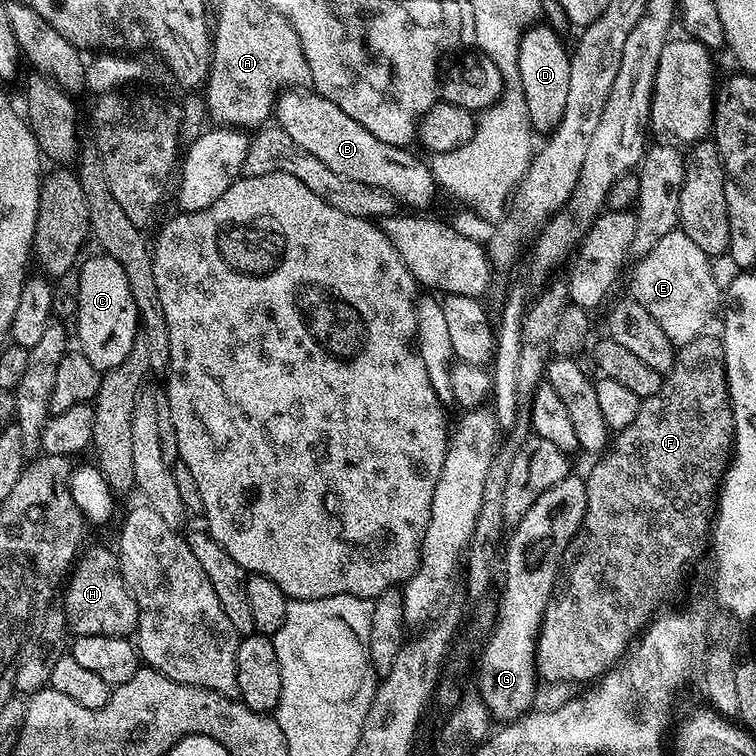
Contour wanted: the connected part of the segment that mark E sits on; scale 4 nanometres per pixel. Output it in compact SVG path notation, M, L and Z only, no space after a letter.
M682 231L671 232L662 238L656 246L642 259L635 261L636 269L632 272L631 299L638 301L646 310L650 310L650 318L662 326L662 334L670 338L673 345L679 346L698 338L712 320L712 315L717 315L718 305L722 300L722 288L716 285L716 276L712 273L713 261L700 249L691 238L686 238Z

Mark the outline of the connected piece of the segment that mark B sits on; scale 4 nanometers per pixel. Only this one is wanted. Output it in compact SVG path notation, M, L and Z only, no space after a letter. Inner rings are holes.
M285 90L276 97L274 120L283 132L290 134L302 150L310 150L314 158L326 162L334 174L354 178L354 182L366 182L366 186L378 186L389 192L401 205L409 204L409 209L420 210L438 193L432 169L416 156L408 153L407 147L390 146L382 138L374 138L366 126L354 122L346 110L320 95L315 90Z

